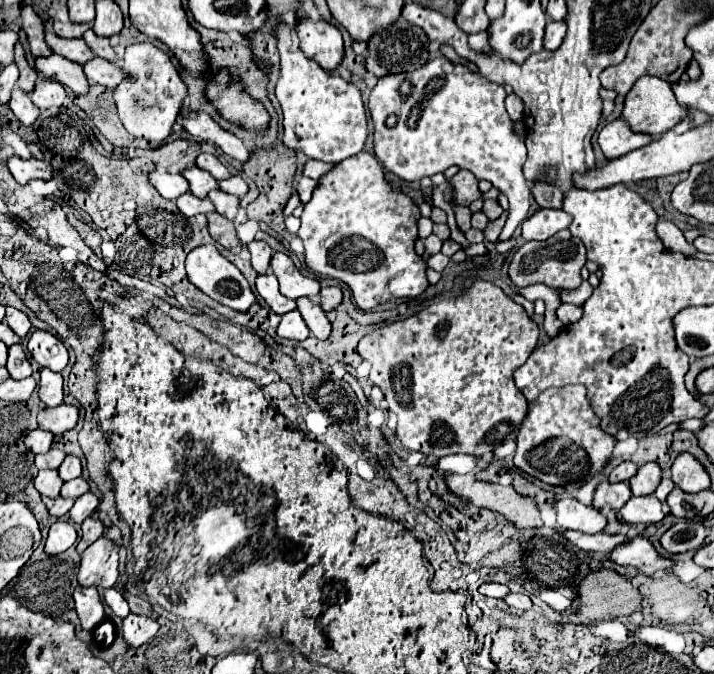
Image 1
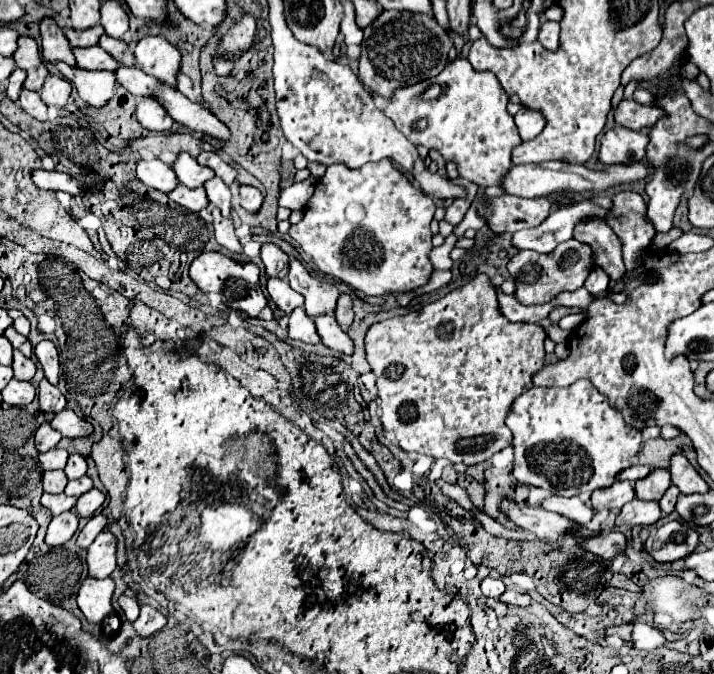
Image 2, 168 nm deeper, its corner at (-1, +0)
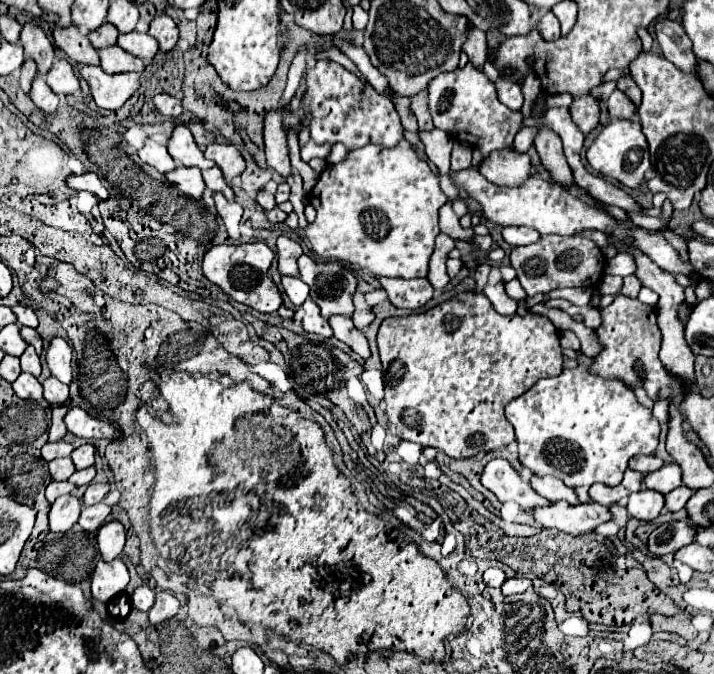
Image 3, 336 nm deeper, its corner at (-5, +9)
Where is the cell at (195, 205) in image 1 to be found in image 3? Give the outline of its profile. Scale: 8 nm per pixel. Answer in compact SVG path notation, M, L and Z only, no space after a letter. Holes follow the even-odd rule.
M177 166L175 170L169 170L167 180L177 186L183 194L191 196L191 198L201 198L203 190L205 190L205 182L201 178L201 170L195 166Z

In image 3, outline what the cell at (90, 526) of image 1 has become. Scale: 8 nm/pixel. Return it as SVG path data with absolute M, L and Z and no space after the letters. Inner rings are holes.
M99 502L91 508L83 508L81 518L79 518L79 526L87 532L95 532L107 520L109 514L111 514L111 506L107 506L105 502Z

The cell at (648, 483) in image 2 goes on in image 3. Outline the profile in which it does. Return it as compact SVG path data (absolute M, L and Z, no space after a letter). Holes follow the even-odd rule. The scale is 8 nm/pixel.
M665 464L661 470L651 472L643 478L643 486L649 490L657 490L661 494L667 494L681 486L681 468L677 464Z

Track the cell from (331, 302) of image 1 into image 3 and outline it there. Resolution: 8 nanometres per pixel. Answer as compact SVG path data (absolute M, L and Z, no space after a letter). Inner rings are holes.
M357 292L357 294L353 296L353 302L355 302L353 322L355 322L355 326L357 326L359 330L365 330L365 328L375 320L375 314L373 314L371 306L365 302L365 298L363 298L361 292Z

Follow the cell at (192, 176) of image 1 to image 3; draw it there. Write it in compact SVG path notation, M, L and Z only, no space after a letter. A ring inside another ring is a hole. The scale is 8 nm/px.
M177 124L169 142L167 142L167 148L169 148L169 154L175 162L179 164L185 164L185 166L197 166L201 170L207 170L207 168L213 168L215 164L209 162L203 152L197 148L195 140L193 140L193 134L187 126L183 124Z

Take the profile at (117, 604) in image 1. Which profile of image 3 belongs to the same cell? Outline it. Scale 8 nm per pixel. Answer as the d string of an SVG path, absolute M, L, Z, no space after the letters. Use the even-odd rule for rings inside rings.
M139 586L139 588L133 592L131 600L133 600L133 606L135 606L137 610L149 612L149 608L155 604L155 590L149 588L149 586Z

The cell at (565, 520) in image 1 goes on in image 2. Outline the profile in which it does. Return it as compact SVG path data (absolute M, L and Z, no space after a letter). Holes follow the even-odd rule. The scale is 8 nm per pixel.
M553 495L553 497L547 497L543 501L543 507L547 511L555 511L571 521L577 521L579 525L587 527L593 519L593 509L587 507L585 503L581 503L579 497L561 497L561 495Z

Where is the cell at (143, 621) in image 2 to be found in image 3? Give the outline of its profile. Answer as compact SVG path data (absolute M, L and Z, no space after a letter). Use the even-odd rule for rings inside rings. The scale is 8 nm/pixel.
M163 590L163 592L157 592L155 604L153 604L153 608L149 610L149 622L151 622L151 624L161 624L161 622L177 616L179 606L181 606L181 604L179 604L179 600L177 600L173 594L169 594L169 592L165 592L165 590Z

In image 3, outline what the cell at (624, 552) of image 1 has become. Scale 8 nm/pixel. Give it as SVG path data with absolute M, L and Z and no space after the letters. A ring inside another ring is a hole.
M559 500L545 508L533 508L533 518L545 528L557 528L561 532L581 536L593 532L599 524L609 522L611 514L607 506L601 506L597 502L569 504L565 500Z

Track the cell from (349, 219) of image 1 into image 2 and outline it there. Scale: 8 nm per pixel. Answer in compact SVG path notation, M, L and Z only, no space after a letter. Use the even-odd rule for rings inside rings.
M389 159L365 163L359 169L345 165L329 165L325 175L317 181L315 193L305 205L303 219L291 227L289 235L311 255L319 273L331 275L371 297L389 293L411 293L425 287L431 279L433 265L429 261L431 229L429 223L435 213L435 203L419 187L413 187L407 177L397 171Z

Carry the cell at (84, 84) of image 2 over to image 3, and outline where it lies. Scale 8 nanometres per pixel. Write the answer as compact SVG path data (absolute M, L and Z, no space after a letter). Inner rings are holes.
M81 66L81 76L87 80L95 104L105 110L121 108L139 90L139 74L133 72L105 74L101 66Z

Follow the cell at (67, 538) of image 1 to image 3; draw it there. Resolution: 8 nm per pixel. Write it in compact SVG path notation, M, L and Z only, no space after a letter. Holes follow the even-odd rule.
M71 494L59 496L53 502L51 510L49 510L51 532L59 532L59 534L69 532L75 526L75 522L79 520L79 514L81 514L81 502L79 502L79 498L75 498Z

